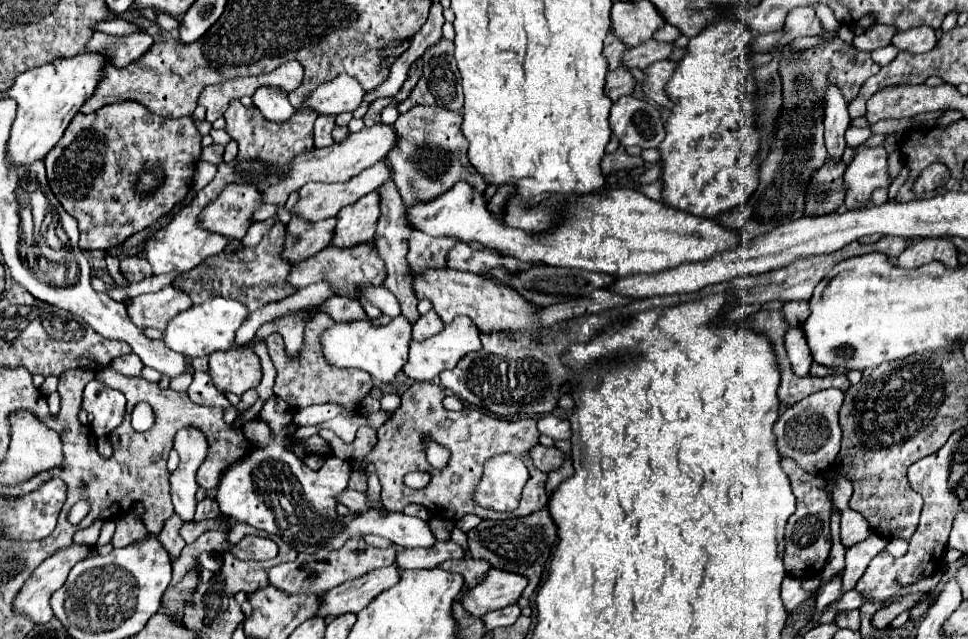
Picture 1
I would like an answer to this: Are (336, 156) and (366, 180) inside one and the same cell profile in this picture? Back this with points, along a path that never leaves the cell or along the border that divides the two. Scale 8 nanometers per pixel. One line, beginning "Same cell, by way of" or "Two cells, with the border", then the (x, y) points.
Two cells, with the border (298, 190), (310, 182), (331, 184), (349, 181), (349, 179), (358, 175), (361, 171), (372, 167), (375, 163), (386, 160)

